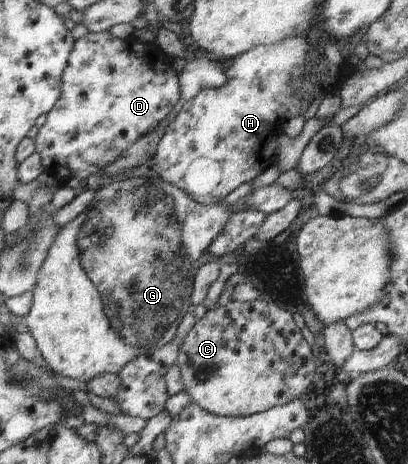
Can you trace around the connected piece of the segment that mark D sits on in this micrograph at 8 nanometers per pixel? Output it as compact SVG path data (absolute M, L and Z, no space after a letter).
M89 32L83 38L74 40L73 49L63 70L60 85L61 95L53 109L46 113L47 121L39 127L39 132L35 138L36 152L41 156L45 171L59 179L61 184L67 183L71 177L77 177L80 181L87 182L89 179L92 180L94 176L97 176L100 170L104 170L105 167L117 160L121 153L129 149L140 137L155 129L156 125L169 115L169 112L177 105L177 101L180 98L178 73L175 71L175 68L171 67L171 63L173 63L173 59L167 57L167 54L165 55L163 51L159 51L159 46L156 42L143 43L134 35L126 39L120 39L114 37L111 32Z

